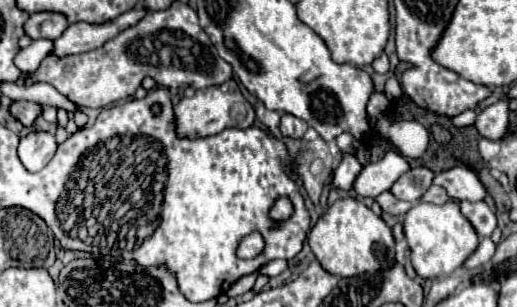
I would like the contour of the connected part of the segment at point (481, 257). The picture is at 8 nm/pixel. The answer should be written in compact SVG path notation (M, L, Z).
M482 238L482 240L480 240L480 246L478 246L476 252L464 262L464 266L466 266L466 268L482 266L482 264L486 264L486 262L494 256L494 252L496 252L496 244L494 244L490 238Z

